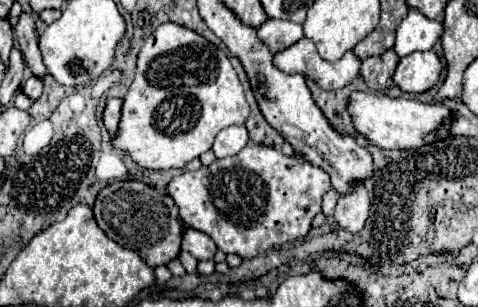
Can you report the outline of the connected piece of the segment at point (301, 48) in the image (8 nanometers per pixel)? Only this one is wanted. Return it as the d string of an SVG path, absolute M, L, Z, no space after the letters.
M306 37L274 53L272 63L284 73L300 73L312 79L322 89L342 89L360 75L362 65L362 61L354 55L354 51L348 51L334 63L324 61L318 55L316 45Z

